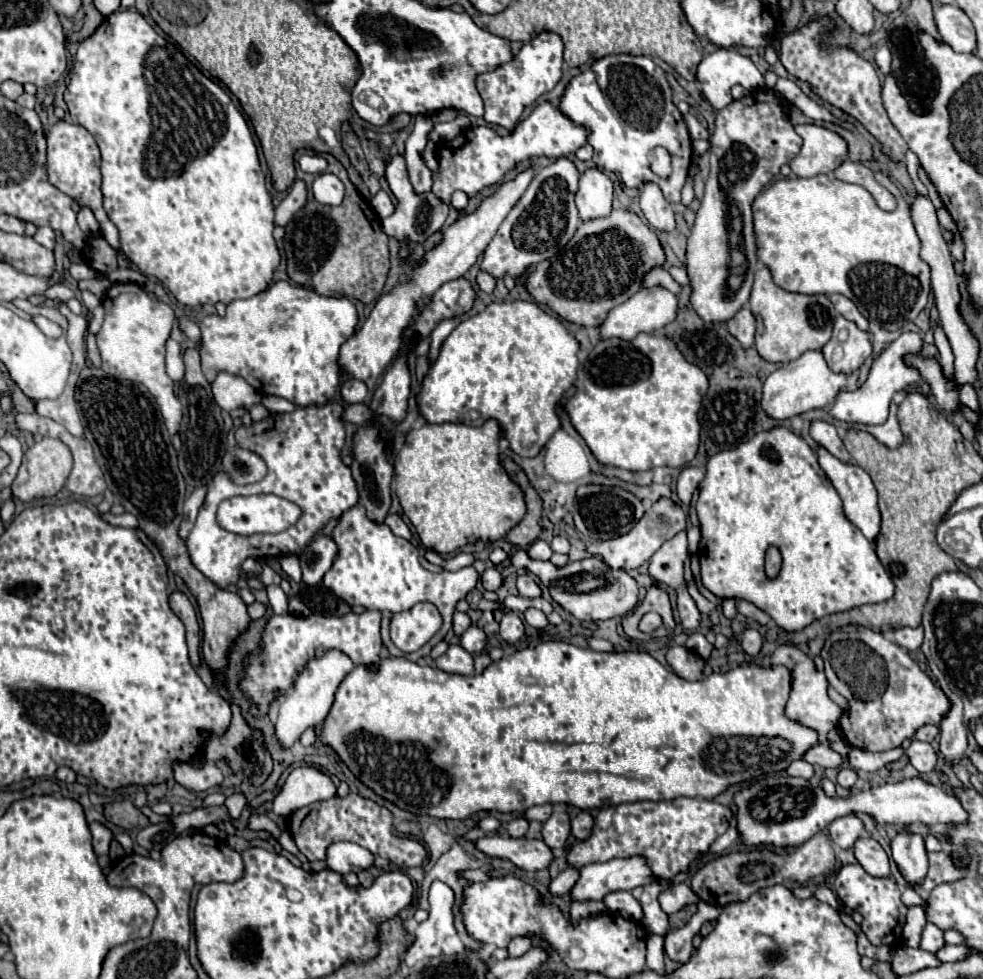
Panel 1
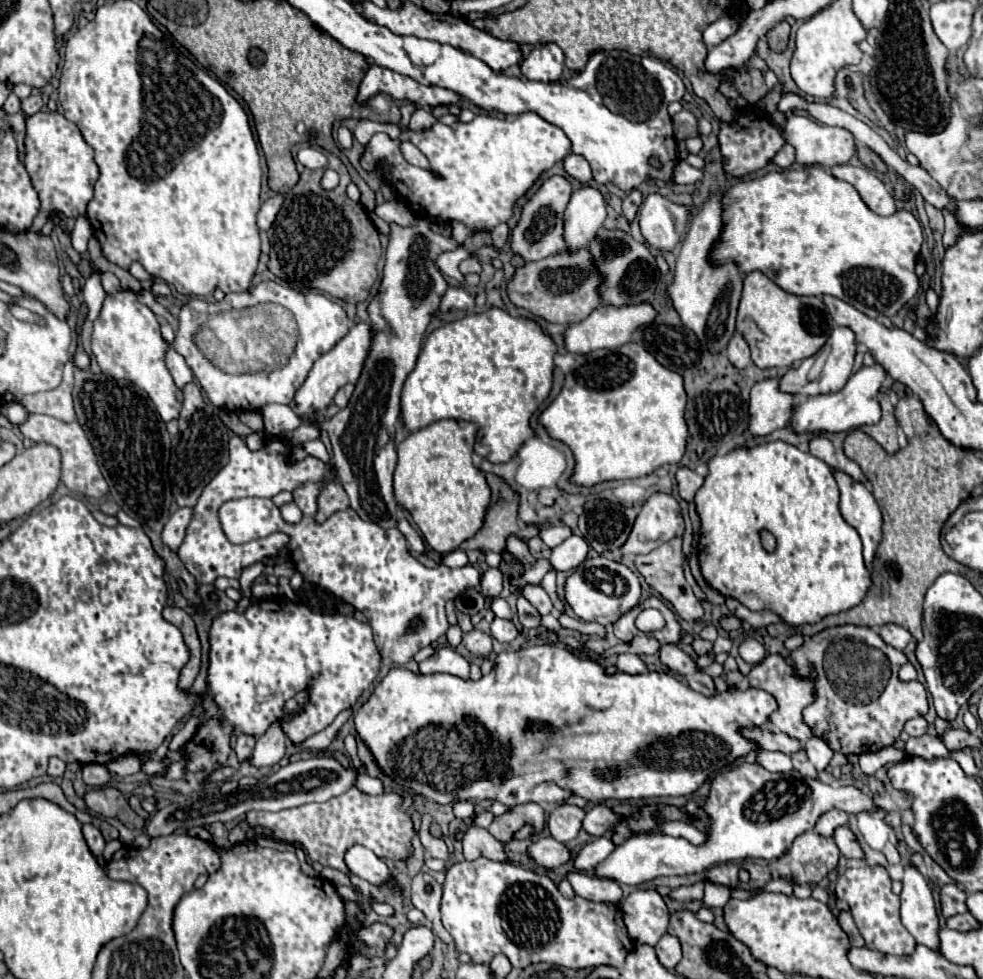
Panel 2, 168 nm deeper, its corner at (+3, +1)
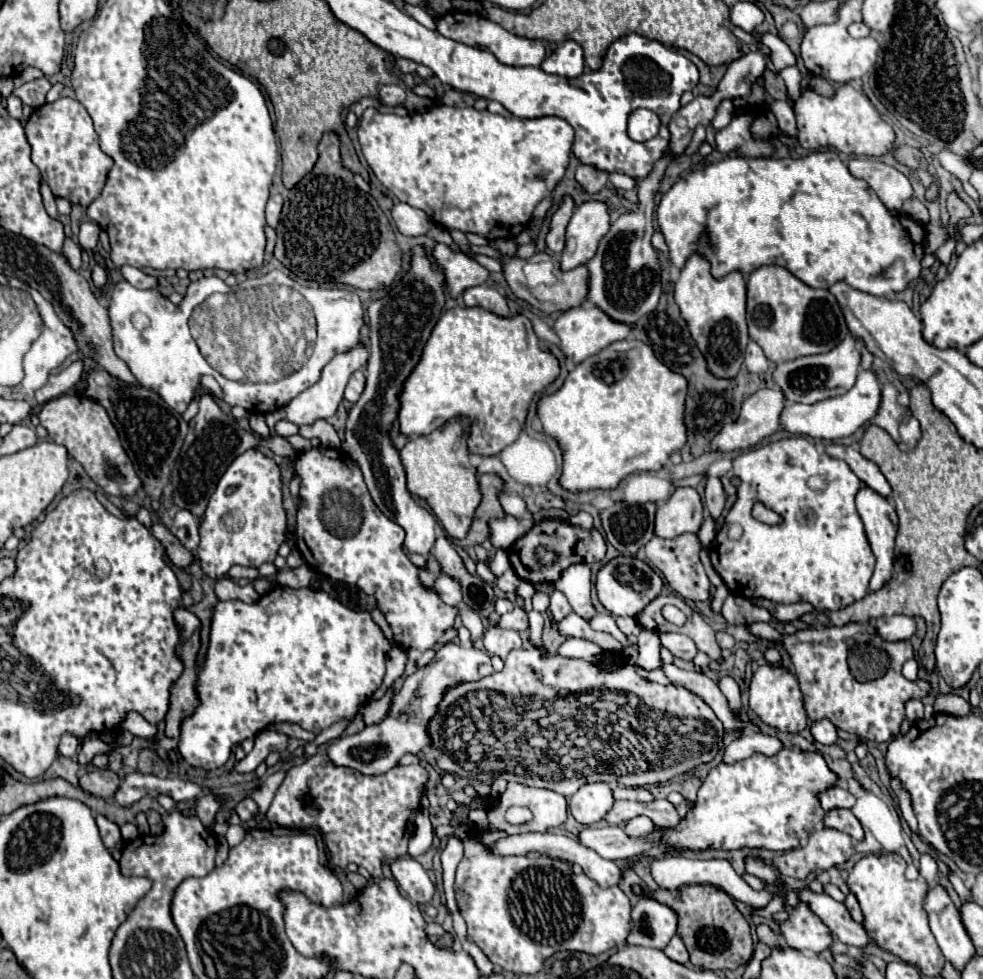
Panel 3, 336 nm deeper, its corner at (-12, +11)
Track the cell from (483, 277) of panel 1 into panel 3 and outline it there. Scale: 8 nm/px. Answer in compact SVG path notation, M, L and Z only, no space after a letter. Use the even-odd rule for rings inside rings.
M436 244L432 248L432 256L444 274L444 284L454 300L462 296L462 290L486 284L488 280L488 270L484 266L464 252L454 252L446 244Z

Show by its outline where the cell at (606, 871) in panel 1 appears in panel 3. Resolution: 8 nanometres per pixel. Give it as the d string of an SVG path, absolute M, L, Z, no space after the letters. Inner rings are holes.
M782 748L774 756L752 754L736 764L718 764L712 768L698 790L696 804L688 810L686 818L676 828L664 828L664 842L684 850L740 850L740 848L766 848L788 852L800 846L800 840L822 822L824 810L816 798L818 792L836 784L836 774L830 772L822 754L804 752L800 748Z

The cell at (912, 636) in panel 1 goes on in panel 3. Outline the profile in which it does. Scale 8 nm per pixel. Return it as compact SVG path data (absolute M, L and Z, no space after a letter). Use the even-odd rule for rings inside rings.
M882 616L874 622L876 632L880 634L880 638L884 638L886 642L898 642L898 640L908 640L914 632L916 632L916 624L912 618L908 616Z

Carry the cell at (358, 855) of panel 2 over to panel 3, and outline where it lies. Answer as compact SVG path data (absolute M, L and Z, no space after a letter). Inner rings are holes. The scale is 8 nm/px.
M410 856L398 858L392 862L392 874L398 886L408 894L408 898L416 904L428 904L436 892L434 884L430 882L426 870Z

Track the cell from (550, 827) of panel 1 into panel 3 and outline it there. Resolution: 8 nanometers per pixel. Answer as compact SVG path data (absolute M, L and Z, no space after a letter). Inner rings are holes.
M606 782L584 784L568 802L572 816L586 826L594 826L596 822L604 820L608 810L614 804L612 788Z

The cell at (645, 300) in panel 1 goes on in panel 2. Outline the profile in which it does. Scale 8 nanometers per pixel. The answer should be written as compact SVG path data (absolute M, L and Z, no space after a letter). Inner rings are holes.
M649 302L627 304L625 308L613 308L611 304L603 304L603 306L595 308L583 322L571 324L565 330L567 350L575 352L575 354L587 354L587 352L601 350L601 348L617 348L621 344L627 344L631 340L635 328L641 328L641 324L649 324L649 320L653 320L653 316L657 316L657 312L653 312L653 306Z

